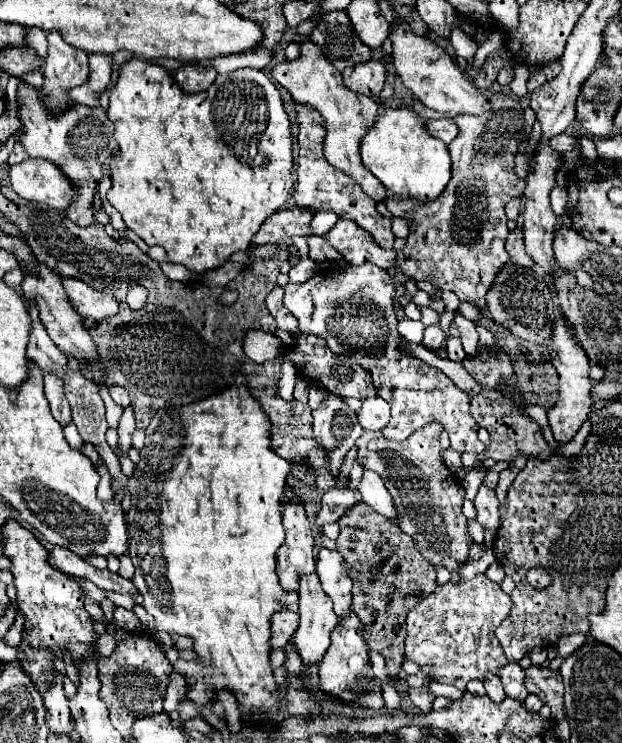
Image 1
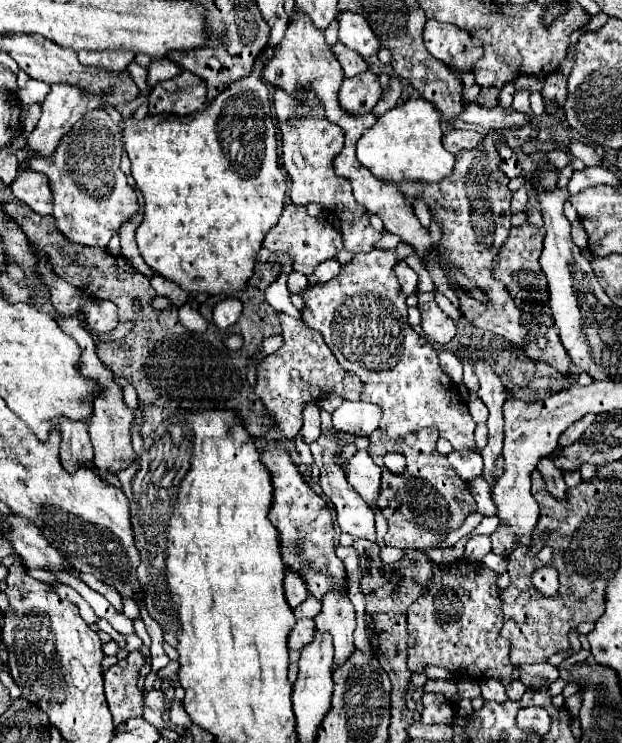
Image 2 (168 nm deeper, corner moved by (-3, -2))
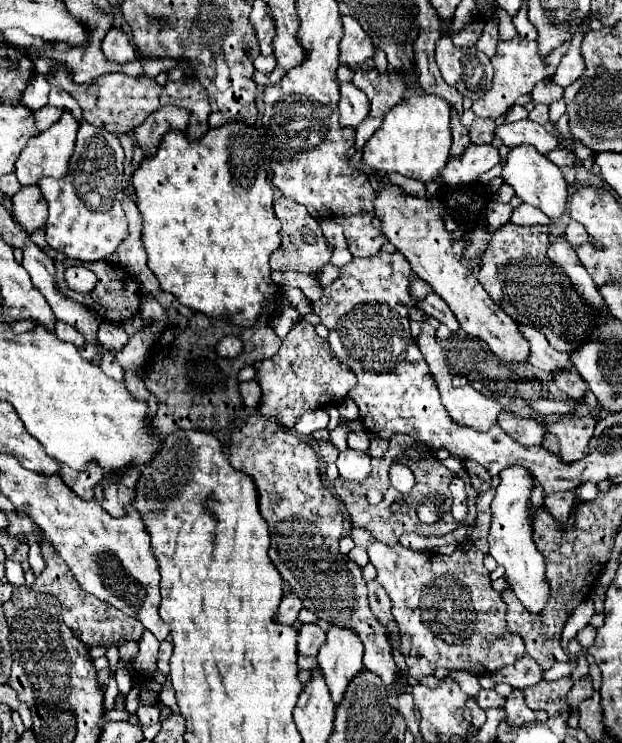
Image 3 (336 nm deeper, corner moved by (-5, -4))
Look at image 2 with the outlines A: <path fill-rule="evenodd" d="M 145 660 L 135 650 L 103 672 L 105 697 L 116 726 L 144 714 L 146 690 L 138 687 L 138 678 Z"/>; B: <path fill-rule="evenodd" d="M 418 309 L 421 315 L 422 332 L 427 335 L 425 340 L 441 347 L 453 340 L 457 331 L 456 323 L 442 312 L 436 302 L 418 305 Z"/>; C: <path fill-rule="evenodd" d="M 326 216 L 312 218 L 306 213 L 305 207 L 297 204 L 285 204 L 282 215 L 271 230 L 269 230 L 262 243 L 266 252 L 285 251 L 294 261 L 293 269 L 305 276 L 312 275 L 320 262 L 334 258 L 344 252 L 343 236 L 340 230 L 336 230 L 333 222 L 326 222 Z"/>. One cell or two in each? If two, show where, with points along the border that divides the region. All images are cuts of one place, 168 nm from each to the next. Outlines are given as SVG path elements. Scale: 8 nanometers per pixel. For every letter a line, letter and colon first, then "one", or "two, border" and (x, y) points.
A: one
B: one
C: one

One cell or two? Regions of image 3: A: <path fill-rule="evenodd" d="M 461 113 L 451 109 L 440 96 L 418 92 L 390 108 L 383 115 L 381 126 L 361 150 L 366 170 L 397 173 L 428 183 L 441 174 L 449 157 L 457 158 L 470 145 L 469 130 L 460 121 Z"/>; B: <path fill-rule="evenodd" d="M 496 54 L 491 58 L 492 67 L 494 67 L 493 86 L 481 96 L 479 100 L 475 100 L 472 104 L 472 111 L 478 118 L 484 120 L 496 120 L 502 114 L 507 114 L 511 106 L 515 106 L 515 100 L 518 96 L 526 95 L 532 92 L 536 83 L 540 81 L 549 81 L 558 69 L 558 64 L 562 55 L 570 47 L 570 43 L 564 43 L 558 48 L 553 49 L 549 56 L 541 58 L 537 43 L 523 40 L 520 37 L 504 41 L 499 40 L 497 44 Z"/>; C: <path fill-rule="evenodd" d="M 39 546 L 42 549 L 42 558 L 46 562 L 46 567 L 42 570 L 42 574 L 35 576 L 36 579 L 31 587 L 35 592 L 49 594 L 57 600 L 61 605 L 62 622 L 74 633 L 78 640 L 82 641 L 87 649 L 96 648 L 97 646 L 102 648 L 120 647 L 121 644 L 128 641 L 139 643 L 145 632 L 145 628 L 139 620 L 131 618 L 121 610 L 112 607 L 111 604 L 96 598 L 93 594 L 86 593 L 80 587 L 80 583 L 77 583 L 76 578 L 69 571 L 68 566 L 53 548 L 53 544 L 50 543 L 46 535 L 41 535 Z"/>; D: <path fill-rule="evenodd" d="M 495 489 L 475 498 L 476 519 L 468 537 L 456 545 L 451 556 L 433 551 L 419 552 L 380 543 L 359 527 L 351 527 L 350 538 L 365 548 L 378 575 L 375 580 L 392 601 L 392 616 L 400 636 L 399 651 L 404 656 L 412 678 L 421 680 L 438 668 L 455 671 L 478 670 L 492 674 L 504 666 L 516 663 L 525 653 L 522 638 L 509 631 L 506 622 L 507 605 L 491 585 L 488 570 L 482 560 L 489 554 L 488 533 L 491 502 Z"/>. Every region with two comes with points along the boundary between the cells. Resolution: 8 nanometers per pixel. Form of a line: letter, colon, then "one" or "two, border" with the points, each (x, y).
A: two, border (451, 109), (449, 120), (451, 139), (449, 156)
B: one
C: one
D: one

